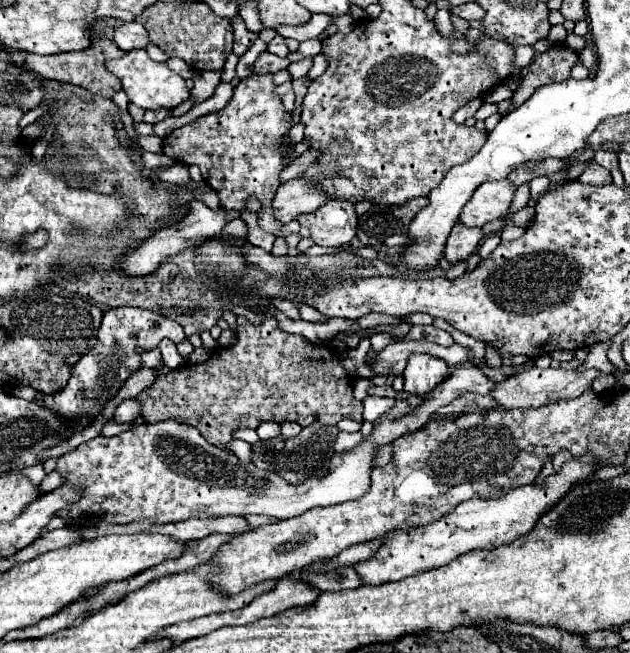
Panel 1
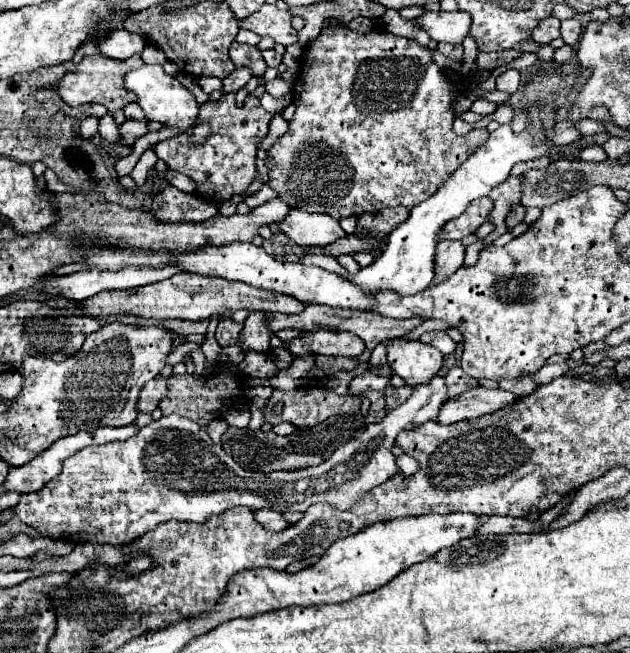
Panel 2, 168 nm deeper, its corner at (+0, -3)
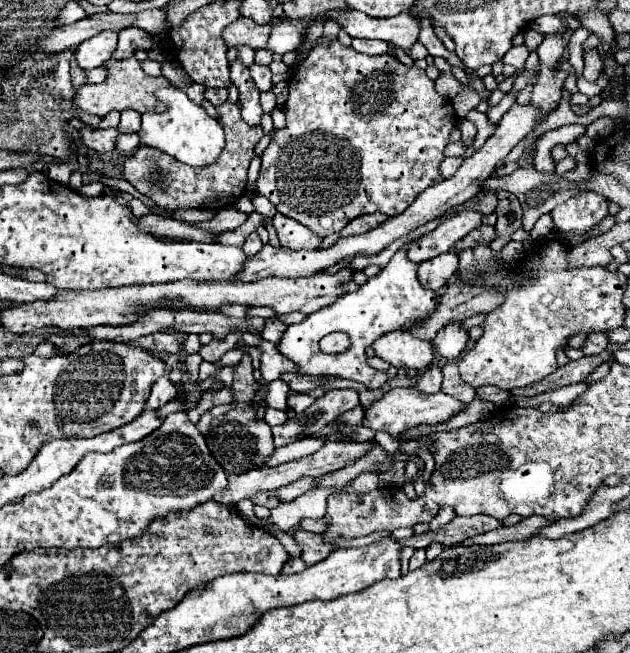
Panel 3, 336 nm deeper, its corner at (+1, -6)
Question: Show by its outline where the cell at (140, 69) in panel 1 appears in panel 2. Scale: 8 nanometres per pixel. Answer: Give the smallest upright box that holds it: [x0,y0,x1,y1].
[126,64,210,144]

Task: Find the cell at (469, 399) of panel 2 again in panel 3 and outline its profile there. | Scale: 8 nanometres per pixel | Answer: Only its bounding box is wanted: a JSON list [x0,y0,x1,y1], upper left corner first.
[365,387,467,437]

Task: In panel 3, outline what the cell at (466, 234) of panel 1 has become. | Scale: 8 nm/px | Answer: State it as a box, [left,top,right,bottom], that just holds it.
[419,251,459,291]

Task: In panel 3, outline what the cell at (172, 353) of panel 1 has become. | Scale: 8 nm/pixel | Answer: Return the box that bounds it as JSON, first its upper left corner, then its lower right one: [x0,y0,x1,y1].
[145,375,177,411]

